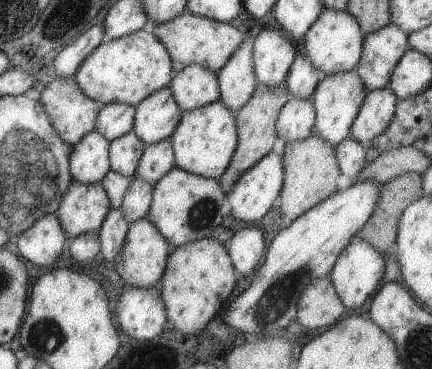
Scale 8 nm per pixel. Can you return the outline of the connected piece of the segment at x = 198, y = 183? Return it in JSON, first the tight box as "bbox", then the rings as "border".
{"bbox":[146,165,225,248],"border":[[[174,165],[153,185],[146,218],[154,224],[170,247],[175,248],[191,241],[212,237],[214,229],[222,223],[225,209],[225,193],[217,180],[184,171]]]}

